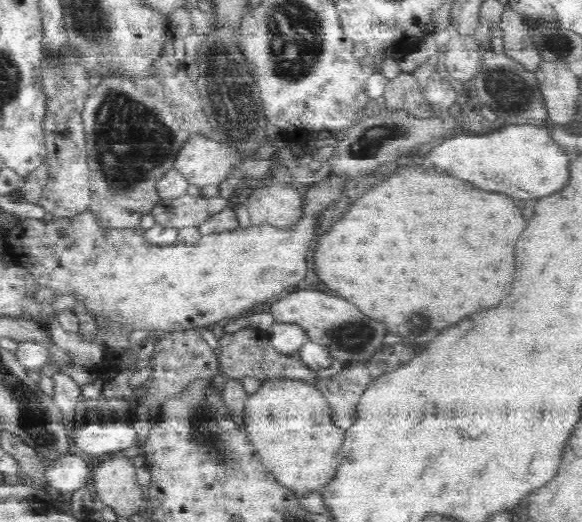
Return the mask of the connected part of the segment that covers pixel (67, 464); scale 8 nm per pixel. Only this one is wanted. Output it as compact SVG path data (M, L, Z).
M77 455L63 458L57 465L48 466L49 483L57 487L59 491L68 493L77 491L87 484L87 480L92 477L94 466L89 464Z

